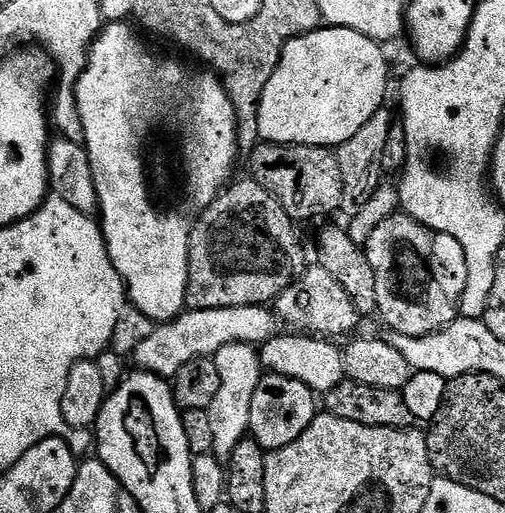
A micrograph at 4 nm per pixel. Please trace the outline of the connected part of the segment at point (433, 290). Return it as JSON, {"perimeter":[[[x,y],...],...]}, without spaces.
{"perimeter":[[[403,212],[382,220],[382,224],[374,228],[366,244],[366,253],[370,268],[374,268],[374,281],[378,287],[378,318],[389,326],[392,334],[426,336],[456,321],[462,292],[466,288],[466,256],[462,252],[452,254],[456,249],[456,242],[450,235],[439,234]]]}

